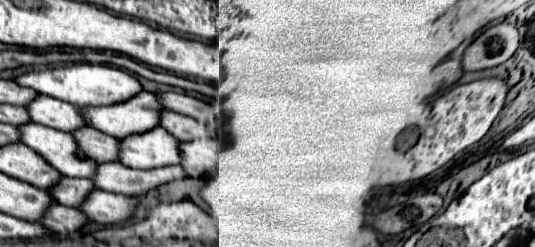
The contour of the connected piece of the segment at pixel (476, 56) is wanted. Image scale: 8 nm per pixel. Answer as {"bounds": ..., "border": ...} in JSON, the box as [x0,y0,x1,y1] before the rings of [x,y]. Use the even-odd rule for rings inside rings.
{"bounds":[463,23,519,71],"border":[[[499,23],[485,29],[463,53],[463,69],[479,71],[505,63],[519,45],[515,25]]]}

